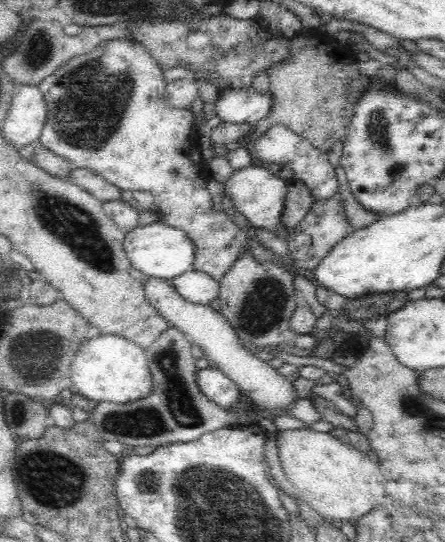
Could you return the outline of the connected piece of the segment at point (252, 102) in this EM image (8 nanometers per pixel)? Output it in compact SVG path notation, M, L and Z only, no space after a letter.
M229 90L220 92L212 104L212 112L220 124L251 124L261 120L270 109L270 93L257 94L257 91Z

